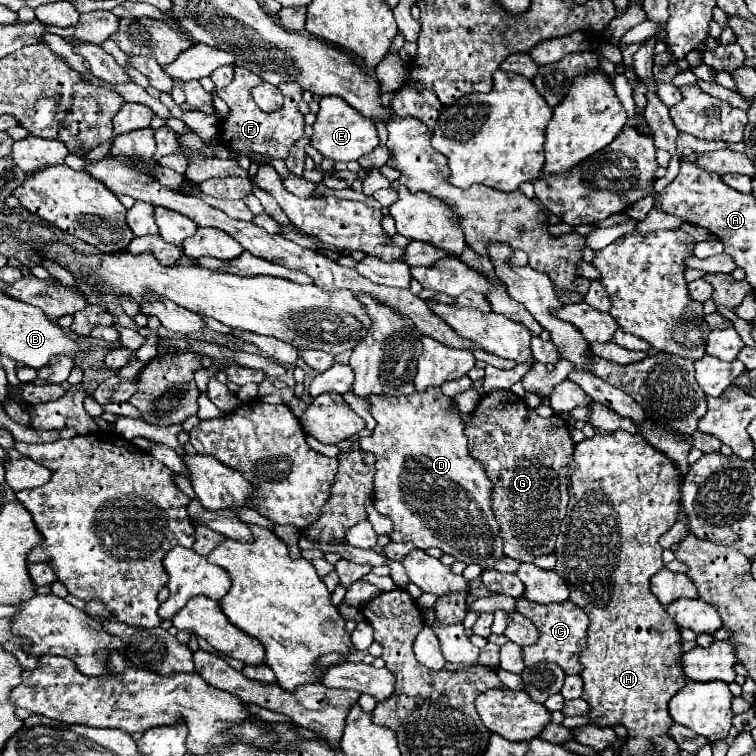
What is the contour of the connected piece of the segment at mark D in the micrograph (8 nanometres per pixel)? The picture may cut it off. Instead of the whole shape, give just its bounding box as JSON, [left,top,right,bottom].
[360,387,502,567]

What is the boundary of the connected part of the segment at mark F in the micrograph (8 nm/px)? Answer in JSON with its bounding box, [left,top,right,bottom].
[216,67,304,159]

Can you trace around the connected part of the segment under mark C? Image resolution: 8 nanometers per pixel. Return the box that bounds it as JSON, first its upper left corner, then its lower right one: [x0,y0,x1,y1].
[516,597,590,675]

